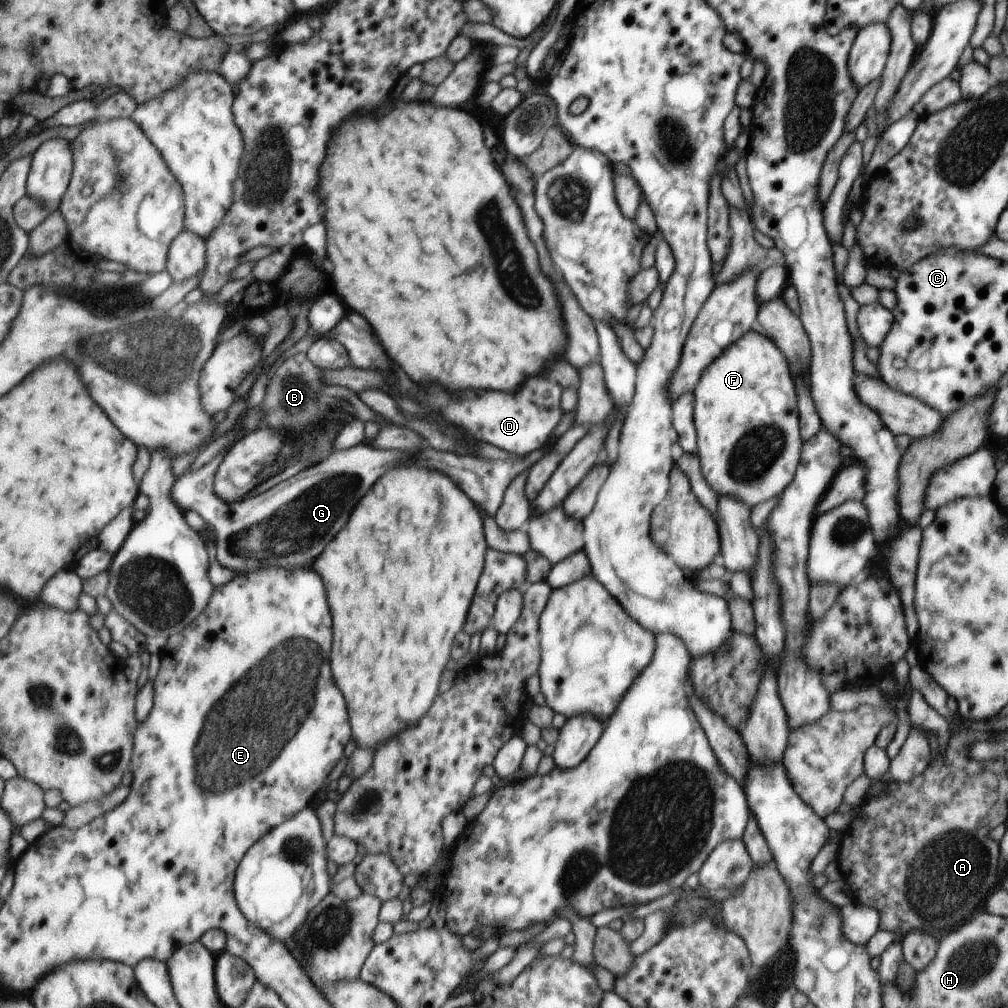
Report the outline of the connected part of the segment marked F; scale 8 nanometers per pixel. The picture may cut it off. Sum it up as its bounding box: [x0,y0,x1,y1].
[692,334,799,506]

